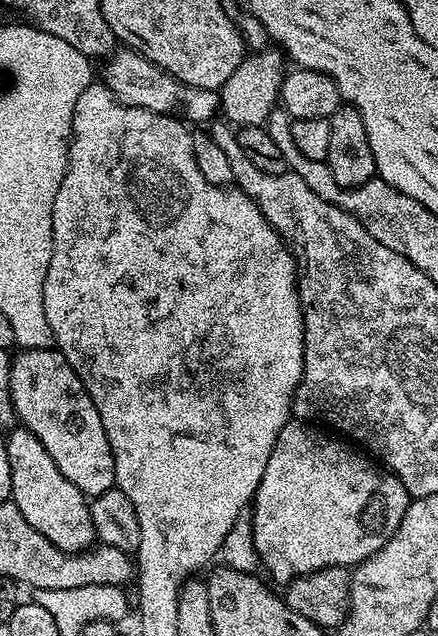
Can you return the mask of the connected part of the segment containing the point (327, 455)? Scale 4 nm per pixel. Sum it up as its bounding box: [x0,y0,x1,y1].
[251,418,411,586]

